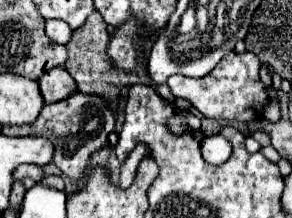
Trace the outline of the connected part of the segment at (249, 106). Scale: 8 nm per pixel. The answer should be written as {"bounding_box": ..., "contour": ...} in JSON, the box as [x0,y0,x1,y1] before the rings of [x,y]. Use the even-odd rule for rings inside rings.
{"bounding_box":[168,53,268,121],"contour":[[[228,53],[206,77],[192,79],[184,75],[172,75],[168,85],[176,97],[188,99],[204,117],[212,119],[228,119],[228,121],[252,121],[256,115],[260,117],[264,105],[268,103],[268,93],[258,77],[260,61],[254,53]]]}

